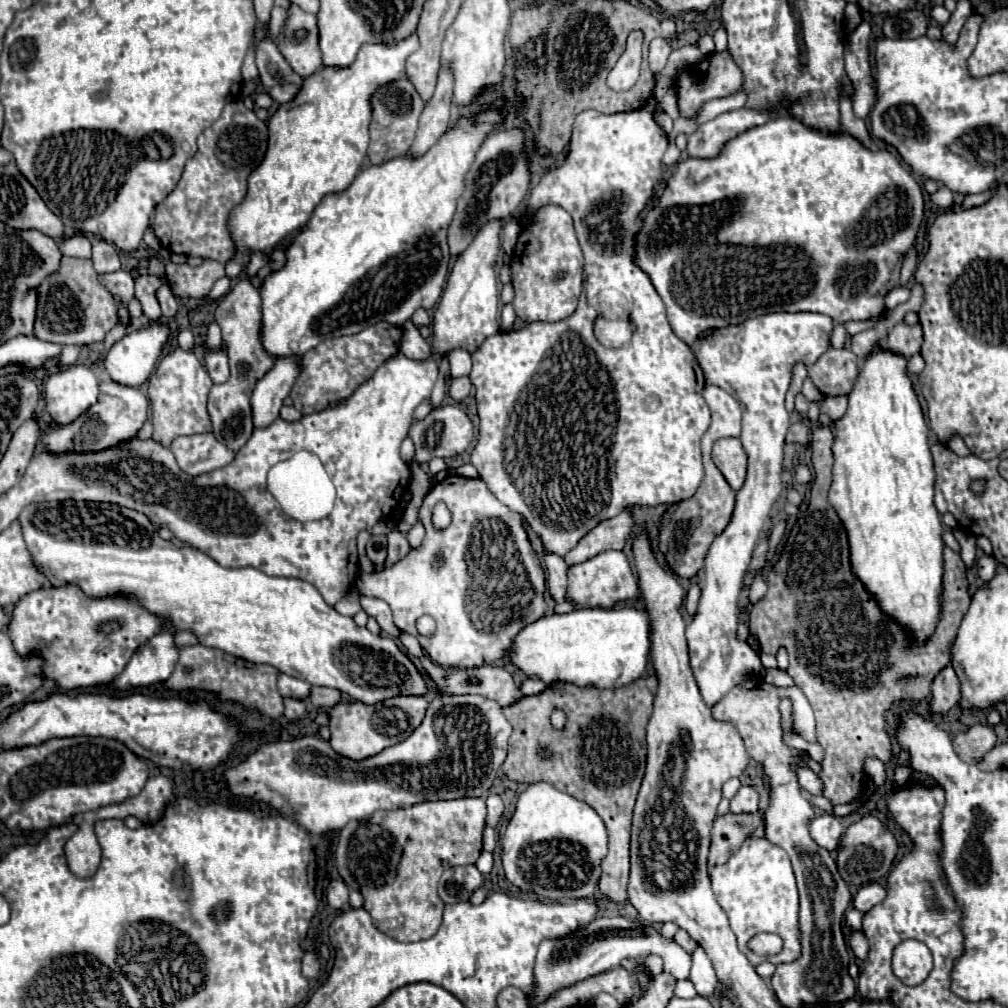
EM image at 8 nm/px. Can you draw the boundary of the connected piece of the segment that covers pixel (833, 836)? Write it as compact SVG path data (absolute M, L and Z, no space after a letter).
M821 814L817 816L813 822L811 822L811 836L813 840L829 850L829 852L835 852L839 848L839 842L841 842L841 836L843 836L843 826L839 824L837 816L833 814Z

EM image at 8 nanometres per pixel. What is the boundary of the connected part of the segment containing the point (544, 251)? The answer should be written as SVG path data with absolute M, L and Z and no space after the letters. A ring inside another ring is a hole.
M523 206L513 220L521 226L519 242L511 256L511 278L515 288L513 308L523 322L557 322L571 316L583 284L583 252L577 242L573 220L561 206L541 206L529 210ZM529 218L527 224L523 220Z

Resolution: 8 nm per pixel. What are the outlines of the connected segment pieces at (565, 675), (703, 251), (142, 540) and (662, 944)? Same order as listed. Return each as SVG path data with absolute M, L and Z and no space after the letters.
M589 608L569 614L543 616L525 626L509 652L509 658L527 676L537 676L545 684L557 680L577 686L619 688L641 678L649 664L651 620L645 608Z
M793 116L771 118L767 124L751 128L741 136L729 140L721 150L717 160L697 160L687 158L677 164L675 174L669 178L667 188L653 210L645 216L645 226L637 236L637 264L649 274L655 290L665 302L667 320L673 332L685 342L693 344L697 336L725 328L731 324L741 324L751 316L761 316L769 312L821 312L829 314L833 320L873 320L889 314L885 306L883 292L891 282L891 272L903 260L905 254L915 246L917 234L923 222L923 192L917 180L889 150L871 150L863 146L857 138L847 132L821 132L805 126Z
M73 500L41 502L25 508L19 520L27 548L33 552L33 562L49 576L53 586L71 582L81 586L87 596L131 596L149 612L169 618L173 626L171 632L191 630L207 648L219 648L247 662L275 666L279 672L307 680L313 686L337 688L363 704L377 704L395 696L425 696L429 692L425 678L393 638L373 634L367 628L357 626L353 618L341 616L323 600L319 590L305 580L273 578L257 568L223 568L197 548L163 540L157 526L145 514L117 504Z
M601 916L591 922L587 928L575 932L573 936L561 940L543 940L537 952L535 962L535 1004L543 1002L547 996L557 992L557 988L565 988L583 980L587 976L595 976L597 972L613 970L625 958L645 958L649 954L661 956L665 964L665 972L673 974L677 980L689 978L691 970L691 952L681 948L675 938L663 938L657 928L649 924L641 924L639 920L627 920L623 916Z

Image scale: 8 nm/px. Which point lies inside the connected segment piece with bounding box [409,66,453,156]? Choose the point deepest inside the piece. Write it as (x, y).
(435, 119)

